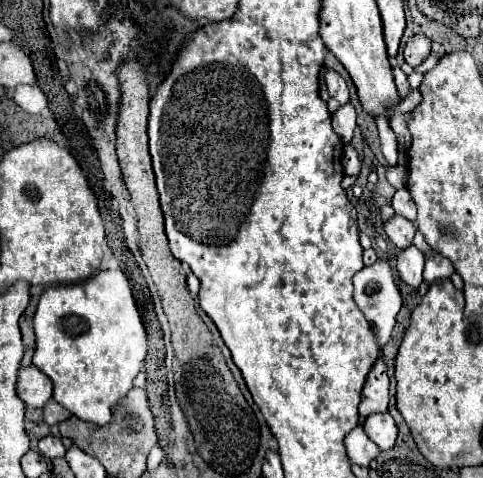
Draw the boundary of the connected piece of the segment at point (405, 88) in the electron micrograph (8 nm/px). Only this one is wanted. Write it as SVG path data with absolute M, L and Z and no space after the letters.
M399 66L393 68L393 74L395 74L395 84L397 84L397 90L399 90L399 96L407 98L407 94L411 92L411 86L407 82L407 74Z

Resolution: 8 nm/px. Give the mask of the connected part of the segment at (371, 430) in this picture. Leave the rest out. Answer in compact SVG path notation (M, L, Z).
M389 412L367 416L363 428L365 428L367 436L369 436L381 450L389 450L389 448L395 444L395 440L397 440L397 426L395 426L395 420L391 418Z

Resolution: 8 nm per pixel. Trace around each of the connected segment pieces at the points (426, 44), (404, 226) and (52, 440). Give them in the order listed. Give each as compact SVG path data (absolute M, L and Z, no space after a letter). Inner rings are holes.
M411 36L405 44L405 62L413 68L419 66L431 52L431 40L427 36Z
M395 214L385 222L385 234L397 248L407 248L407 244L413 244L415 236L415 224L409 222L407 218Z
M45 436L39 440L39 452L47 458L47 460L53 460L57 456L63 456L65 454L65 446L61 444L61 438L59 436Z

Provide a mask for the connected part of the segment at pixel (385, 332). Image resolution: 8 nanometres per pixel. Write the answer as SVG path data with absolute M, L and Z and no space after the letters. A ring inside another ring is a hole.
M379 258L375 264L365 266L363 270L359 270L353 276L353 286L355 286L353 298L355 298L357 306L359 306L359 310L365 314L365 318L373 326L379 344L385 346L387 340L391 338L391 330L395 326L395 318L397 318L397 314L401 310L401 292L399 292L397 284L395 284L395 278L393 278L393 272L391 272L387 260Z

